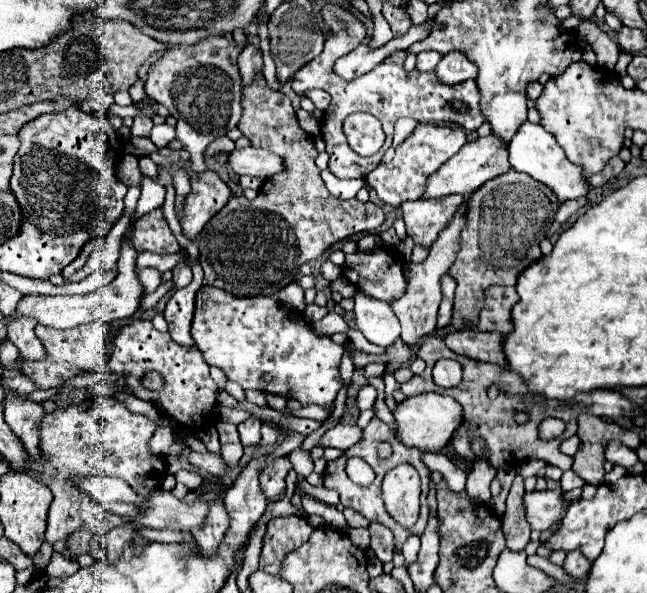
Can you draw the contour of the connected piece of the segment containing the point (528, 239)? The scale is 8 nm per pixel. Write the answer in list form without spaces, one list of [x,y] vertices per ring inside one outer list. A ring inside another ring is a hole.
[[[508,170],[480,186],[472,194],[468,206],[466,226],[460,236],[462,248],[448,270],[448,274],[458,282],[452,314],[452,326],[456,330],[476,328],[484,288],[492,284],[516,284],[520,272],[542,258],[538,244],[546,238],[546,232],[554,222],[554,214],[560,208],[560,200],[550,192],[550,188],[546,188],[546,184],[538,184],[538,180],[518,170]]]

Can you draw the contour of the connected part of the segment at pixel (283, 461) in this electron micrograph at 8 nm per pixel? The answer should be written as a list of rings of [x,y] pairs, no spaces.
[[[278,458],[274,464],[268,464],[259,477],[260,488],[266,500],[276,500],[286,492],[286,474],[292,468],[288,458]]]

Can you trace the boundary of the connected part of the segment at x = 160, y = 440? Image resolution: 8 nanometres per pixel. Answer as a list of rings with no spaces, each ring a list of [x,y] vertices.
[[[163,417],[162,425],[155,430],[152,438],[149,440],[149,445],[152,453],[162,456],[168,455],[169,449],[173,444],[173,431],[171,418]]]

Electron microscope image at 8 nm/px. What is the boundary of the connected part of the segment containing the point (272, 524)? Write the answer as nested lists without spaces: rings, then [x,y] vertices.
[[[286,516],[286,518],[272,518],[266,526],[266,534],[262,540],[262,554],[260,554],[260,570],[280,576],[282,574],[282,560],[294,548],[300,548],[312,534],[312,528],[304,518]]]

